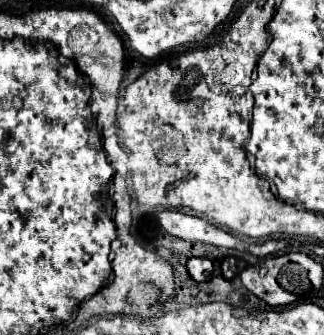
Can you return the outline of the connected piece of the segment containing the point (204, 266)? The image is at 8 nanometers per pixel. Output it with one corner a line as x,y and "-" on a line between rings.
190,258
186,266
188,266
188,274
190,274
196,282
208,280
210,274
212,274
212,270
214,270
214,266
212,266
212,262
210,262
208,258

